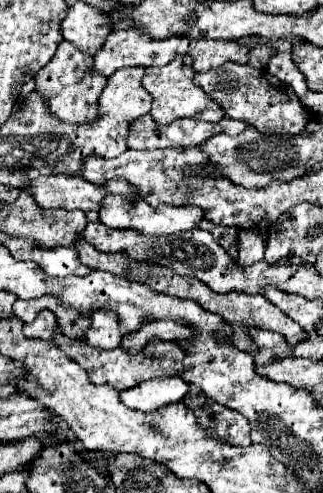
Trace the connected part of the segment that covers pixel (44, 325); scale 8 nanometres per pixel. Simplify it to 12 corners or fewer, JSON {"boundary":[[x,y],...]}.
{"boundary":[[51,311],[23,327],[29,339],[45,339],[55,343],[57,317]]}

